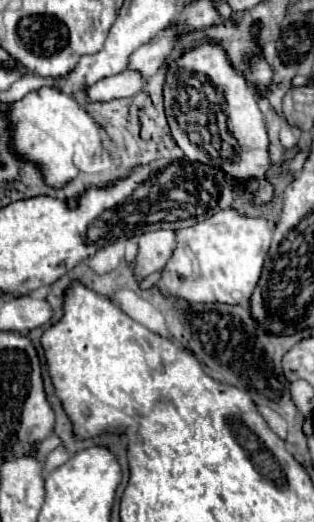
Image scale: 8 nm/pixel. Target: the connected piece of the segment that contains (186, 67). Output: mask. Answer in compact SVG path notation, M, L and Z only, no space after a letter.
M203 38L199 46L189 48L177 60L169 62L165 72L165 82L163 82L163 104L165 104L165 116L169 122L171 134L187 160L209 162L209 166L217 166L225 170L235 180L255 178L253 180L253 188L257 188L255 200L261 204L273 200L273 188L265 176L271 164L269 150L267 150L269 138L267 138L263 114L257 106L257 96L249 88L245 74L231 64L229 54L219 40Z

